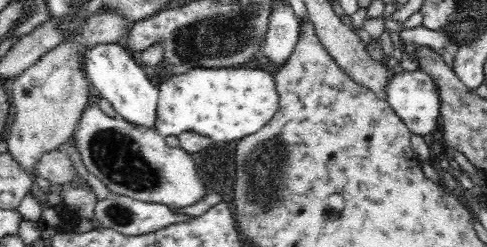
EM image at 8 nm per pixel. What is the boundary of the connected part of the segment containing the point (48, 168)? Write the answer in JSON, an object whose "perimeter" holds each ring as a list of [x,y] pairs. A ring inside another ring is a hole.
{"perimeter":[[[60,149],[45,152],[37,162],[37,173],[47,178],[54,189],[61,190],[63,184],[75,182],[79,178],[69,156]]]}

